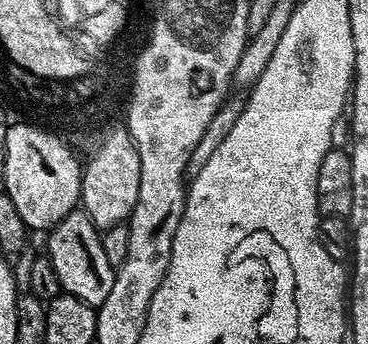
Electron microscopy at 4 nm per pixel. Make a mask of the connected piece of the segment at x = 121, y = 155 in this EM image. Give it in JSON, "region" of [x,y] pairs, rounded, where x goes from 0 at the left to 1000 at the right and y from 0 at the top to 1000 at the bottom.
{"region":[[[337,372],[307,378],[234,468],[220,509],[217,608],[261,651],[266,672],[299,669],[351,642],[351,619],[378,581],[378,442]]]}

